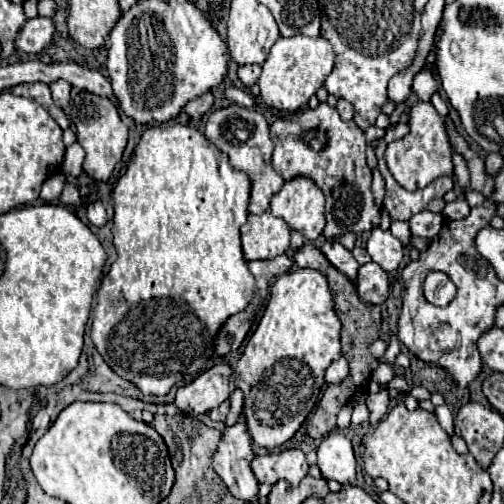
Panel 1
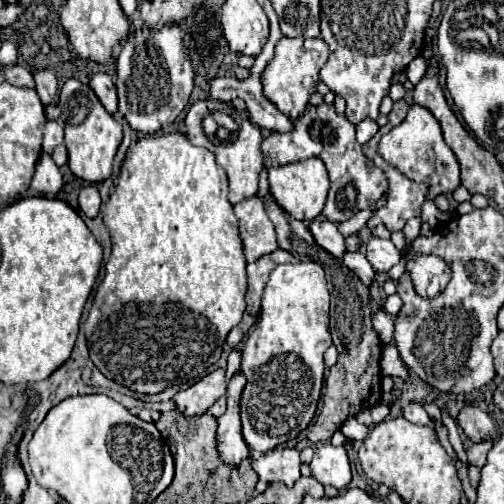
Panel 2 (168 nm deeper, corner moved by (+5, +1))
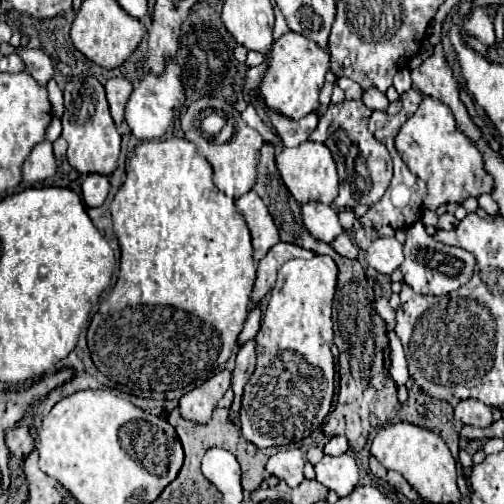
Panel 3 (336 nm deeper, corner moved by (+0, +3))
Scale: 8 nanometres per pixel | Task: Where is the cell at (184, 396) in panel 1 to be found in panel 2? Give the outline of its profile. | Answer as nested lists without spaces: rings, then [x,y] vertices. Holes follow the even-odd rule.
[[[215,369],[195,385],[175,395],[175,405],[185,417],[203,415],[227,391],[225,369]]]

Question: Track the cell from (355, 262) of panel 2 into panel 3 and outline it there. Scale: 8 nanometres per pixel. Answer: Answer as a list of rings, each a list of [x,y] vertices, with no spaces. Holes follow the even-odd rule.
[[[342,233],[334,243],[332,243],[334,251],[346,259],[358,259],[358,247],[350,241],[350,237],[346,233]]]

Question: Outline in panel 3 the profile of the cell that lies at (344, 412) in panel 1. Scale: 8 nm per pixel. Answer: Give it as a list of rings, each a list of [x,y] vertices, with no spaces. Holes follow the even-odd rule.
[[[344,435],[332,437],[332,439],[326,443],[326,447],[324,447],[324,453],[328,453],[328,455],[342,455],[342,453],[346,453],[346,451],[348,451],[348,439],[346,439]]]

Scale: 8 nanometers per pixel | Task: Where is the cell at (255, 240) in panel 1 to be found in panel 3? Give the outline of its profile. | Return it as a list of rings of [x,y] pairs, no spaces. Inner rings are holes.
[[[254,191],[244,193],[236,201],[236,207],[244,215],[246,225],[250,229],[252,247],[254,247],[254,261],[260,261],[276,243],[280,243],[274,219],[270,217],[270,211],[264,205],[264,201]]]

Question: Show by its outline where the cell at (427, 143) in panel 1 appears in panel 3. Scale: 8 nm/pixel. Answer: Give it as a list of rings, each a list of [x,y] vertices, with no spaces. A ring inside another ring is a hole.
[[[422,99],[418,111],[400,127],[400,133],[396,135],[396,151],[408,169],[426,183],[426,209],[438,209],[446,203],[462,203],[466,197],[480,197],[482,193],[492,191],[492,179],[482,167],[480,151],[456,129],[452,111],[438,99]]]

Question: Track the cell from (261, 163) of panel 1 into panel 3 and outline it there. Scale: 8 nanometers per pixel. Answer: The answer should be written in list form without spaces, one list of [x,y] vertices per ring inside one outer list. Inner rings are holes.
[[[202,97],[202,99],[194,101],[194,103],[188,107],[188,111],[182,115],[180,121],[182,121],[182,131],[184,131],[186,139],[192,141],[192,143],[198,147],[198,151],[210,161],[210,165],[212,165],[212,169],[214,169],[214,183],[216,183],[216,187],[218,187],[220,191],[228,193],[228,183],[232,183],[232,187],[234,187],[234,199],[238,199],[238,195],[244,195],[246,191],[250,191],[250,189],[254,187],[254,183],[256,183],[256,165],[258,165],[258,161],[260,161],[260,149],[262,149],[262,145],[264,145],[264,139],[262,139],[262,135],[260,135],[256,129],[252,129],[252,127],[248,127],[248,125],[244,123],[244,119],[240,117],[240,113],[238,113],[230,103],[220,101],[220,99],[214,99],[214,97]],[[206,107],[220,107],[224,113],[228,113],[228,117],[234,117],[236,133],[234,133],[234,137],[232,137],[228,143],[224,143],[224,145],[214,145],[214,143],[210,143],[210,141],[202,135],[202,131],[200,131],[200,127],[198,127],[198,115],[200,115],[200,111],[206,109]]]

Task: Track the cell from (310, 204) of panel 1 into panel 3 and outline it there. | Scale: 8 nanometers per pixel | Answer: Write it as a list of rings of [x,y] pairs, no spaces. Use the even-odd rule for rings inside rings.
[[[302,143],[294,149],[284,149],[276,155],[276,167],[280,171],[280,177],[284,181],[284,185],[288,187],[288,191],[292,193],[292,197],[306,205],[310,201],[314,203],[324,203],[330,205],[336,195],[338,195],[338,175],[336,175],[336,165],[334,159],[330,155],[330,149],[322,143]]]

